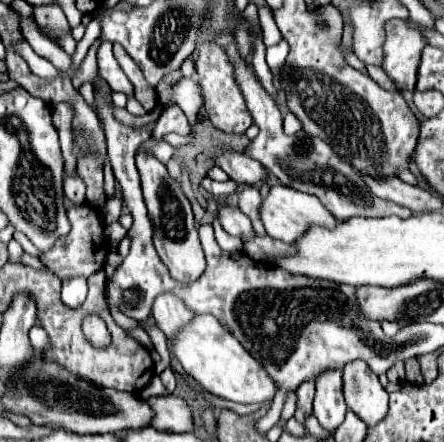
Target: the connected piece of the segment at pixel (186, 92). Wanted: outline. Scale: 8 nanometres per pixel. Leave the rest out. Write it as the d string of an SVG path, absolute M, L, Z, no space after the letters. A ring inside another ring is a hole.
M182 79L178 81L178 85L164 85L164 81L160 81L156 91L162 105L172 101L184 111L190 123L196 121L198 109L202 107L202 93L200 93L200 85L194 79Z

